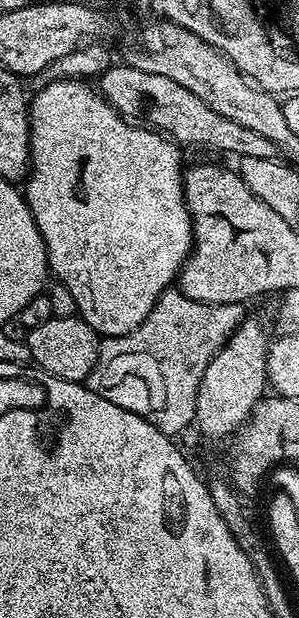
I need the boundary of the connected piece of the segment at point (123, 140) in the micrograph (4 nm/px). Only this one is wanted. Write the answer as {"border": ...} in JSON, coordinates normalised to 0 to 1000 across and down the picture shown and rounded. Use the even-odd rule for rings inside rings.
{"border":[[[177,129],[167,136],[144,138],[114,155],[107,150],[97,162],[97,270],[77,298],[77,316],[151,393],[167,442],[184,448],[187,458],[237,469],[258,510],[341,547],[438,540],[438,534],[462,531],[478,515],[505,508],[518,489],[548,472],[569,471],[575,460],[565,458],[575,453],[582,458],[602,448],[605,430],[632,416],[632,403],[645,398],[645,359],[632,354],[632,335],[619,332],[619,293],[602,244],[609,241],[562,220],[401,188],[314,138],[308,142],[271,129]]]}

